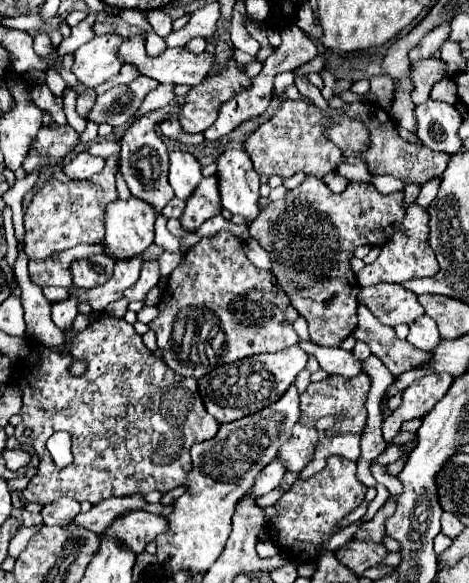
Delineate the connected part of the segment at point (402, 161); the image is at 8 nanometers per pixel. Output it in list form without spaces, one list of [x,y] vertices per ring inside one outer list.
[[[358,102],[358,104],[350,104],[348,108],[344,108],[344,112],[354,120],[364,122],[364,126],[370,132],[370,146],[364,150],[364,162],[366,162],[370,174],[390,174],[390,176],[400,178],[404,182],[416,182],[422,186],[426,180],[430,180],[434,176],[442,176],[442,172],[446,170],[448,158],[450,158],[448,154],[434,152],[426,146],[418,148],[418,146],[402,140],[390,114],[384,108],[380,108],[378,104]]]

